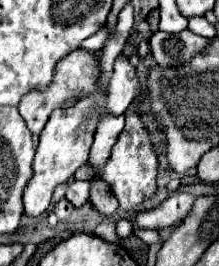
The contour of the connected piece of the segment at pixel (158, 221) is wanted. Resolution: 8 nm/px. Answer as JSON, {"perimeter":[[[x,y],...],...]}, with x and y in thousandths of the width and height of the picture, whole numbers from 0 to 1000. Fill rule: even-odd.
{"perimeter":[[[790,722],[735,774],[699,789],[653,789],[653,842],[626,842],[653,865],[744,865],[808,850],[881,774],[881,737],[836,722]]]}

